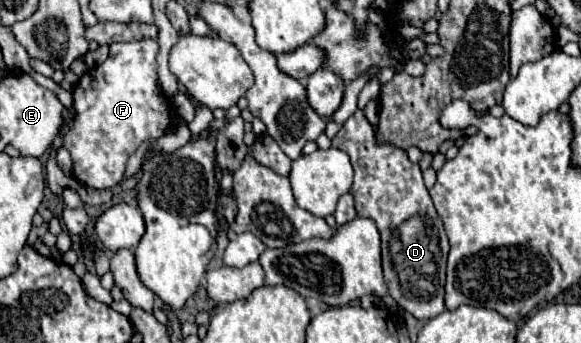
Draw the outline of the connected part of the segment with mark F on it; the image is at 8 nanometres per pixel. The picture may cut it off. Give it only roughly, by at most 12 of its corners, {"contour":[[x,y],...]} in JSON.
{"contour":[[155,39],[113,43],[73,89],[73,177],[123,179],[173,125]]}

